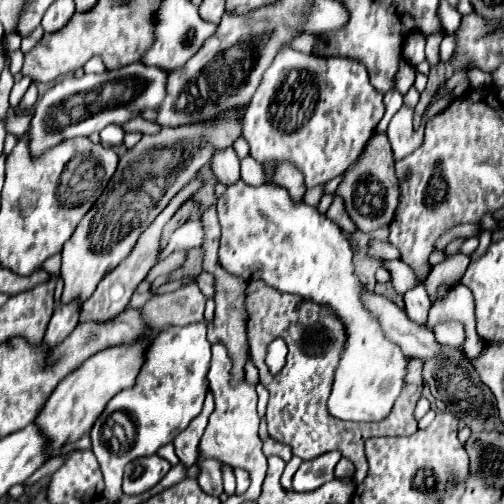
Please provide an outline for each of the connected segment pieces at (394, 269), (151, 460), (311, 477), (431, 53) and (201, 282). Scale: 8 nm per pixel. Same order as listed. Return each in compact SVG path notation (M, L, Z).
M386 260L386 262L382 262L388 270L390 270L390 274L392 274L392 278L394 278L394 288L398 290L398 292L408 292L408 288L412 288L412 286L416 286L416 284L424 284L424 280L418 280L416 276L414 276L414 272L402 262L402 260Z
M158 454L156 456L146 456L140 460L132 460L128 468L124 470L124 480L122 480L122 492L124 494L142 494L156 486L166 472L170 470L170 464L162 460Z
M328 452L324 456L302 462L292 479L293 490L296 492L313 491L325 482L334 479L334 466L340 458L342 456L338 452Z
M432 34L432 36L428 36L426 38L426 60L430 60L428 64L430 66L436 66L438 62L438 48L440 48L440 42L442 42L442 36L440 34Z
M202 272L198 276L198 288L206 294L206 298L212 298L214 296L214 284L216 284L216 278L210 276L208 272Z

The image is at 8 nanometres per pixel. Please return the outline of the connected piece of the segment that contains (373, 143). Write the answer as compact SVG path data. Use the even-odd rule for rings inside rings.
M376 134L370 138L370 142L366 144L362 152L362 158L354 166L350 166L336 194L344 198L346 212L350 214L358 230L370 234L378 228L388 228L400 204L400 186L394 174L394 156L392 156L392 146L386 134Z

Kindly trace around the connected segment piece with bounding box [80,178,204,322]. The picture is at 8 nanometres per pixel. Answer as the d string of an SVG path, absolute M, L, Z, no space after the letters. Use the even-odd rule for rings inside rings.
M194 178L184 190L180 190L172 200L170 200L170 204L160 212L160 216L142 232L142 236L140 236L140 240L136 242L136 246L132 248L132 252L128 254L128 258L124 260L124 262L120 262L108 276L104 276L104 280L100 280L100 284L98 284L98 288L94 290L94 294L84 302L84 306L82 306L82 312L80 312L80 322L88 322L88 320L98 320L98 322L102 322L102 320L112 320L116 314L120 314L126 306L128 306L128 302L130 302L130 296L134 294L134 290L136 290L136 286L148 276L148 272L154 268L154 264L156 264L156 260L158 260L158 256L160 256L160 250L162 250L162 228L166 226L166 222L174 216L174 212L184 204L184 202L188 202L200 188L202 188L202 180L200 178Z

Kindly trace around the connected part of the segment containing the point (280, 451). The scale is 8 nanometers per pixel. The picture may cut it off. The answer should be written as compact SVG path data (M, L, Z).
M268 438L264 442L264 454L266 456L280 456L284 462L288 462L292 458L292 448L288 448L286 444L280 444L280 442Z

